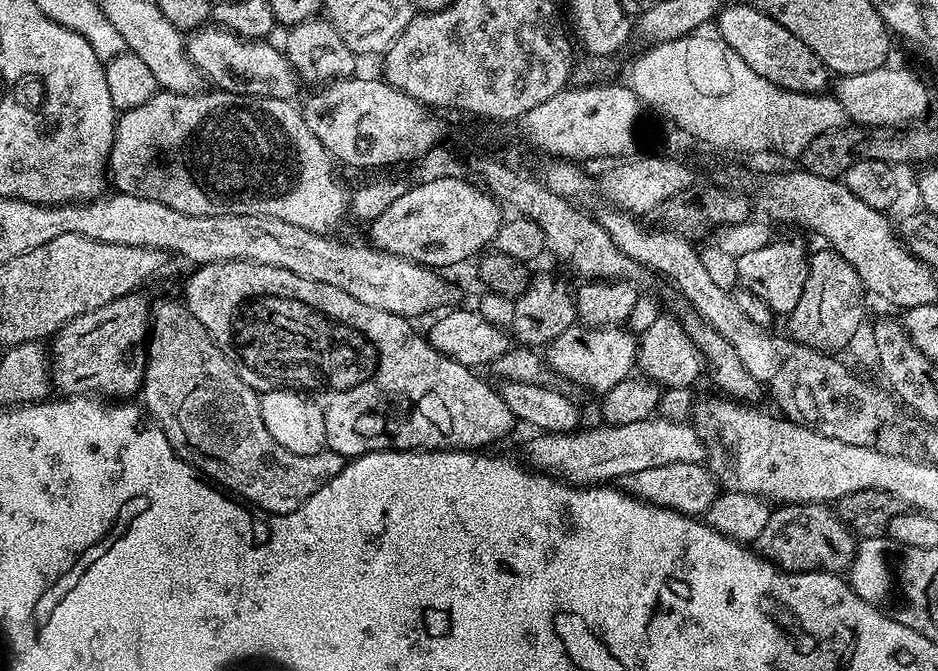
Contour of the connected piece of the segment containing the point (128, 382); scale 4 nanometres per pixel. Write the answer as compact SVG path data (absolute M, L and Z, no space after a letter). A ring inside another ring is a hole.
M139 291L118 298L93 312L66 322L50 340L50 371L52 388L64 396L99 394L104 398L132 398L141 391L144 382L146 341L150 335L150 304Z

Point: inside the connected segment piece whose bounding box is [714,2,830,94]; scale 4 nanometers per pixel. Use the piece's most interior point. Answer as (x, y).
(766, 46)

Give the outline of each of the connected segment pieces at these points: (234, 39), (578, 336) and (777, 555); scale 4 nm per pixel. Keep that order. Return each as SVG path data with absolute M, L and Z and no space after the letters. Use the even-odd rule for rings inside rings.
M208 22L195 29L187 37L188 56L194 66L203 74L203 79L219 91L239 96L265 96L279 100L295 97L298 77L292 63L279 47L267 39L250 40L237 36L230 29Z
M574 326L566 334L558 334L554 342L547 345L546 364L572 384L581 384L595 394L608 392L618 382L629 379L636 368L638 340L627 327L589 328Z
M827 503L781 504L773 507L770 522L766 522L762 534L758 534L758 538L754 541L754 548L765 560L771 560L776 567L783 568L786 572L821 571L844 574L854 562L857 543L856 533L843 524L835 507L829 506Z

